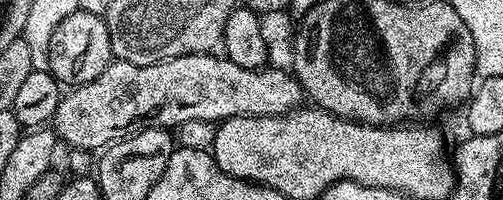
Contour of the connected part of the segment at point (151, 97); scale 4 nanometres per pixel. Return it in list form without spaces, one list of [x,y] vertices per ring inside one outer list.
[[[204,53],[202,55],[182,55],[181,57],[173,57],[169,61],[161,61],[153,65],[133,65],[132,63],[121,63],[113,61],[105,69],[105,73],[101,73],[101,77],[93,77],[93,81],[89,81],[80,87],[72,87],[60,98],[57,105],[57,113],[53,120],[53,130],[60,140],[67,142],[68,148],[84,148],[84,149],[102,149],[115,142],[116,139],[123,139],[127,135],[134,135],[136,131],[144,131],[146,127],[162,127],[164,129],[177,129],[185,121],[209,121],[215,123],[224,119],[231,119],[234,115],[284,115],[290,111],[294,111],[305,103],[303,94],[303,86],[299,84],[294,74],[278,71],[274,65],[268,65],[259,68],[258,71],[253,69],[241,69],[241,65],[233,65],[233,61],[229,61],[219,53]]]

